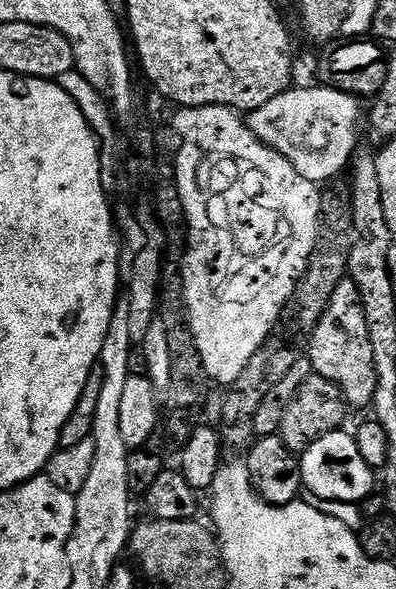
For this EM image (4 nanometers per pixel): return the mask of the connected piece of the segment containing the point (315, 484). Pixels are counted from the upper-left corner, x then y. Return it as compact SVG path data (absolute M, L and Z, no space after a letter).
M329 432L318 437L301 454L303 484L312 498L320 497L326 501L349 501L358 503L377 489L376 470L370 469L357 451L357 443L350 432Z

